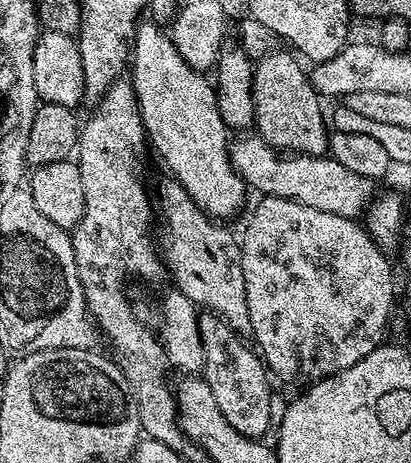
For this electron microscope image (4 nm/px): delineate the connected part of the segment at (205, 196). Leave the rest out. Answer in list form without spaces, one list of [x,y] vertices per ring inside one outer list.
[[[151,19],[144,20],[135,32],[133,44],[129,52],[129,80],[135,89],[139,114],[143,120],[143,132],[146,140],[159,152],[161,160],[167,164],[167,169],[174,180],[185,187],[191,196],[191,201],[201,207],[213,219],[227,219],[243,205],[243,200],[249,194],[249,187],[241,179],[239,172],[231,162],[229,148],[229,128],[219,114],[216,101],[216,86],[206,81],[200,70],[189,67],[171,42],[170,36],[163,33],[158,24]]]

